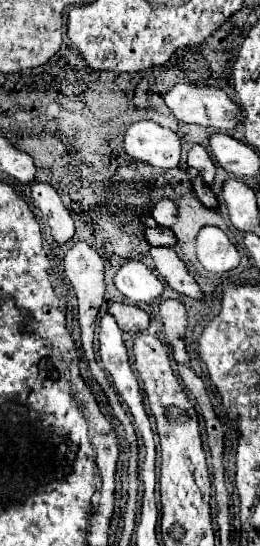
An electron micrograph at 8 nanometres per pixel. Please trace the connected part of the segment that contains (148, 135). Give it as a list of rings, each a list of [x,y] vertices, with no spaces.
[[[138,121],[124,133],[124,151],[136,161],[170,169],[180,161],[180,139],[174,131],[154,121]]]

